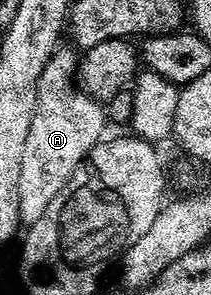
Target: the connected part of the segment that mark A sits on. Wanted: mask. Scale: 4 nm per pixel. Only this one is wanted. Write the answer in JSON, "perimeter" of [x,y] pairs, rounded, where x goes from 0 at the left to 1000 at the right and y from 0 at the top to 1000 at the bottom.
{"perimeter":[[[284,159],[242,186],[204,254],[175,271],[166,376],[147,444],[109,485],[109,556],[90,563],[90,729],[123,766],[156,763],[223,715],[223,688],[299,647],[336,593],[483,475],[507,383],[483,346],[393,312],[365,271],[374,180],[360,163]]]}

